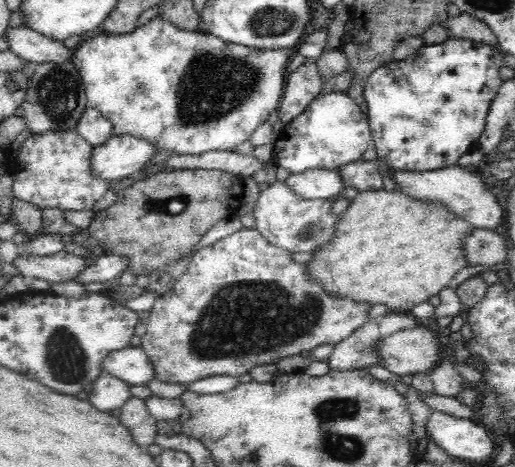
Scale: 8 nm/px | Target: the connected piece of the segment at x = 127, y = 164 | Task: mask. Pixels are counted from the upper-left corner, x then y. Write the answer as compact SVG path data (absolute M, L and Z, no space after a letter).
M119 134L117 137L111 136L102 145L93 146L91 168L95 176L109 182L116 182L140 171L143 164L157 152L158 147L152 141L139 139L133 134Z

